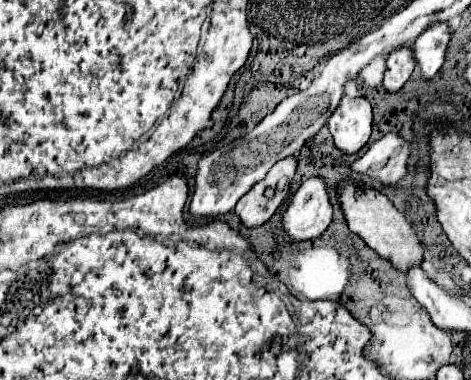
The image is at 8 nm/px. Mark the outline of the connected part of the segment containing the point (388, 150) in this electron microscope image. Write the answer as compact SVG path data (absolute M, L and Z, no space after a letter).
M388 133L368 147L366 155L352 165L352 171L370 175L382 185L394 185L406 175L408 157L410 143L398 133Z

